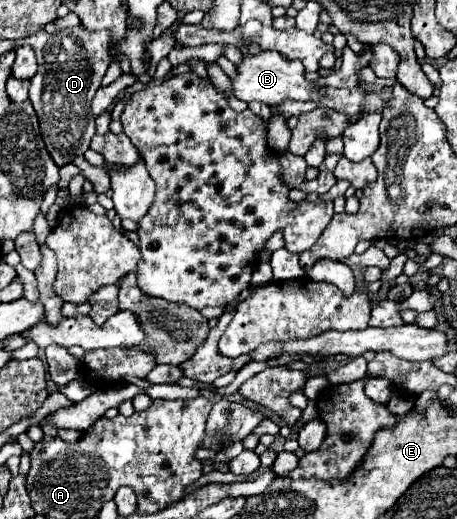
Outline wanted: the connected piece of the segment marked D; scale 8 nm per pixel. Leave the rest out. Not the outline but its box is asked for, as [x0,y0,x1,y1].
[23,24,113,166]

